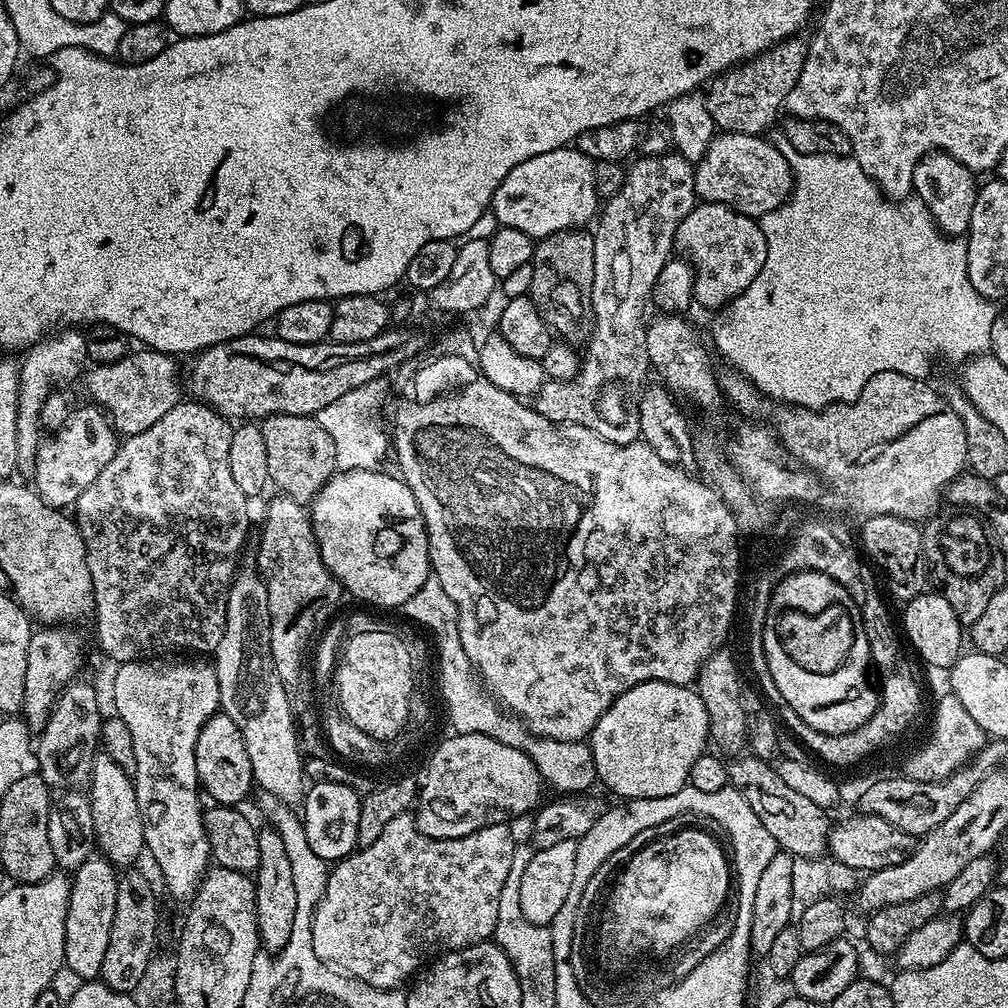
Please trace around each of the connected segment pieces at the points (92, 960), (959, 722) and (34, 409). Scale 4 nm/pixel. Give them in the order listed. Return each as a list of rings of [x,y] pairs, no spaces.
[[[100,854],[92,855],[71,873],[64,962],[67,971],[77,976],[77,981],[95,980],[100,975],[102,958],[106,958],[106,946],[110,943],[110,926],[114,926],[114,901],[118,899],[119,881],[116,865]]]
[[[945,694],[936,704],[936,721],[932,724],[932,737],[925,742],[924,748],[912,752],[902,768],[902,774],[908,780],[926,782],[927,780],[946,780],[949,776],[960,771],[986,743],[986,734],[966,714],[966,706],[958,702],[958,698]]]
[[[68,326],[49,334],[23,353],[24,364],[19,365],[20,390],[18,392],[18,462],[17,469],[28,470],[36,463],[36,451],[42,439],[42,408],[46,398],[63,382],[79,377],[85,371],[88,359],[88,337],[83,331]]]

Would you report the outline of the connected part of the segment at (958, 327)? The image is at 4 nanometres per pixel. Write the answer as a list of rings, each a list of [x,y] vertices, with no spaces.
[[[783,131],[771,133],[772,144],[786,158],[792,171],[792,195],[785,204],[779,204],[764,216],[758,223],[762,234],[766,236],[766,262],[762,262],[762,270],[758,270],[758,278],[746,286],[741,296],[731,301],[725,309],[725,316],[720,325],[713,330],[716,348],[729,360],[735,371],[750,380],[757,392],[769,401],[779,402],[798,408],[827,408],[830,404],[851,402],[858,398],[862,386],[874,374],[897,372],[917,378],[927,377],[928,367],[939,352],[944,352],[948,344],[984,344],[992,338],[992,327],[998,315],[993,301],[987,300],[978,290],[974,290],[974,282],[970,282],[968,273],[968,246],[963,239],[949,238],[940,231],[932,220],[927,206],[917,198],[905,198],[899,202],[884,196],[875,184],[873,177],[852,156],[827,156],[826,154],[798,154],[794,146],[785,138]]]

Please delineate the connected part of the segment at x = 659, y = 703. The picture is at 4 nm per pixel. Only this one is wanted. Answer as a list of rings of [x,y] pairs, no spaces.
[[[650,682],[622,694],[600,715],[588,743],[593,754],[596,774],[600,782],[619,799],[638,797],[669,797],[687,785],[691,766],[705,753],[709,737],[709,715],[701,696],[693,687],[674,683]]]

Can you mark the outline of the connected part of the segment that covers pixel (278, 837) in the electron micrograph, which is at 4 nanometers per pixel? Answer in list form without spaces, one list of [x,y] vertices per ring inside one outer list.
[[[270,826],[261,827],[258,831],[258,866],[254,873],[256,885],[256,925],[260,931],[260,942],[265,949],[279,950],[290,940],[290,930],[294,926],[294,910],[298,910],[298,898],[294,891],[294,874],[290,871],[290,857],[286,855],[286,846],[282,843],[282,834]]]

